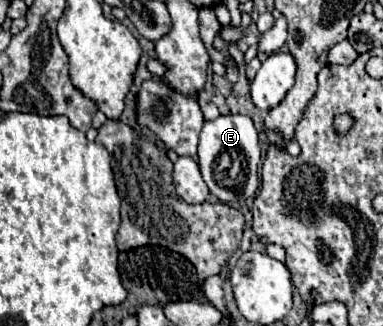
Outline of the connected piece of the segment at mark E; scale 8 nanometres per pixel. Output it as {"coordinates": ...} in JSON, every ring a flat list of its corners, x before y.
{"coordinates":[[225,114,215,120,207,120,199,134,197,160,211,194,221,202,253,198,257,190,257,166,261,162,261,148,253,120,245,114]]}

